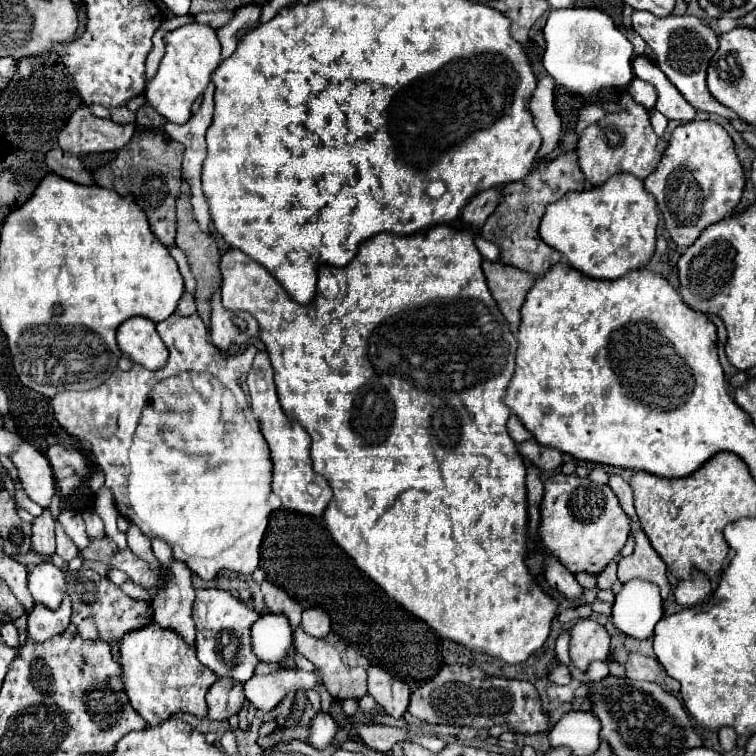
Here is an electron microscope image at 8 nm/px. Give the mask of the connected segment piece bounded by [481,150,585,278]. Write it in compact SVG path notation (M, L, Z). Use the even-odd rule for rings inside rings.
M575 150L565 152L553 160L541 160L523 180L501 186L501 202L497 204L495 212L487 218L481 236L499 248L501 262L519 268L527 274L533 274L535 278L543 276L553 264L561 260L561 254L551 246L547 246L539 236L539 220L545 212L545 206L559 200L569 190L583 190L583 188L585 188L585 176L579 168Z

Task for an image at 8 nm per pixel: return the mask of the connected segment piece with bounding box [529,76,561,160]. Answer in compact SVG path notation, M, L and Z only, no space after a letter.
M549 76L539 78L535 94L529 104L531 114L535 118L535 126L543 138L543 144L539 150L539 160L545 154L549 154L551 150L555 150L561 140L561 118L553 108L553 88L555 88L553 78L549 78Z

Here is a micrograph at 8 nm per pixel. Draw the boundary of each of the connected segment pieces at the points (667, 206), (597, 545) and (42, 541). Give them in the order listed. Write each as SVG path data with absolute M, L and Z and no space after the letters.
M693 120L673 130L657 170L645 178L645 190L655 196L667 232L679 248L691 246L703 228L723 220L741 200L743 168L731 136L713 120Z
M555 474L545 482L539 536L573 574L601 574L607 564L621 554L629 536L629 526L629 516L623 512L619 498L607 484L595 484L577 474Z
M49 508L43 510L41 516L33 520L33 534L31 534L33 550L45 554L47 558L55 552L55 520Z

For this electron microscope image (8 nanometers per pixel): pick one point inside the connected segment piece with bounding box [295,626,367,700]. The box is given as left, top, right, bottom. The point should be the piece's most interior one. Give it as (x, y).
(342, 682)

